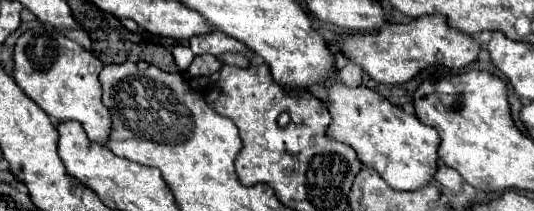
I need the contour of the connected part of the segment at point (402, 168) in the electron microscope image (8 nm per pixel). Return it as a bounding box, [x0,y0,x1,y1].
[324,80,440,190]

